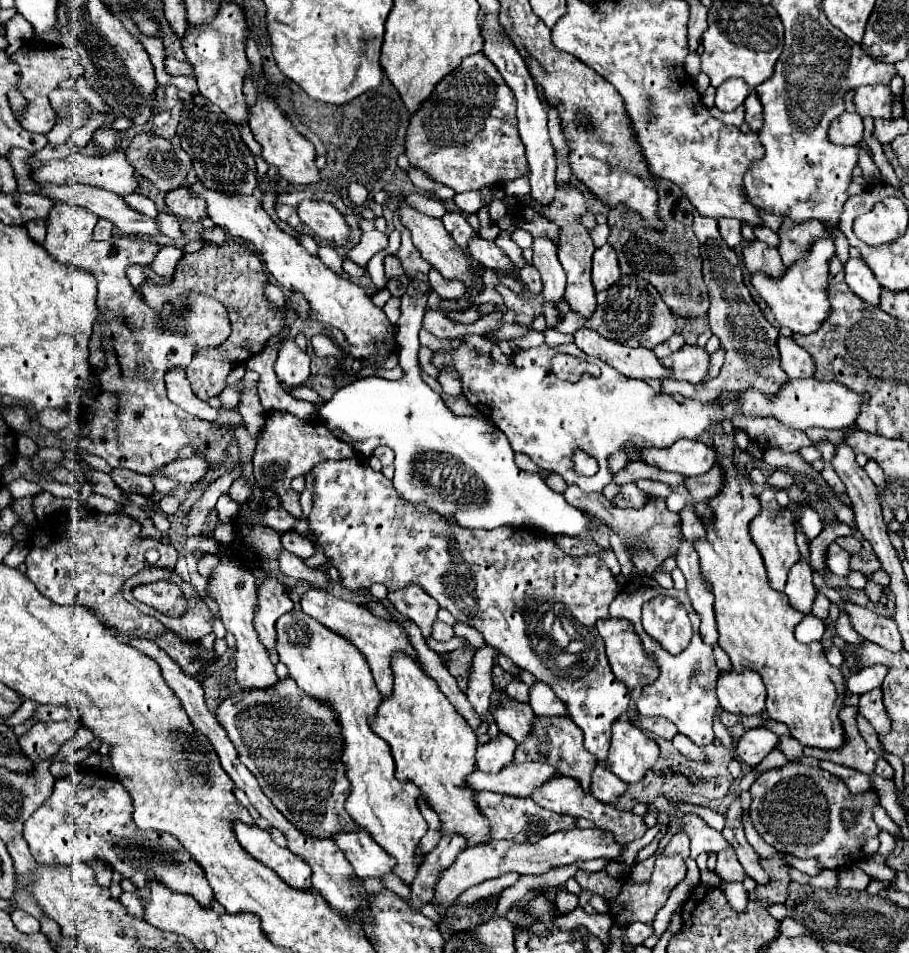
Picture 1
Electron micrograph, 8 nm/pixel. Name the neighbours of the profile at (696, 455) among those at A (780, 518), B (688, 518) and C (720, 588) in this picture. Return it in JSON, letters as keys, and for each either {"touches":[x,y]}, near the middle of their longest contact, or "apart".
{"A":"apart","B":"apart","C":{"touches":[716,454]}}

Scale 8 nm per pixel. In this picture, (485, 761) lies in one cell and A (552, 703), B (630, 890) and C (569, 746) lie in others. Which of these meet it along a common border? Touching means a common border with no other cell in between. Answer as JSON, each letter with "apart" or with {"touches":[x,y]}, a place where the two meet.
{"A":"apart","B":"apart","C":{"touches":[514,751]}}

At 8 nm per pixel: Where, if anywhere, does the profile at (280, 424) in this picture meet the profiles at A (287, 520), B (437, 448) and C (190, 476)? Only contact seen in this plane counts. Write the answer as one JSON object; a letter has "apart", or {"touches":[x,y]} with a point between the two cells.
{"A":{"touches":[289,512]},"B":{"touches":[337,436]},"C":"apart"}

